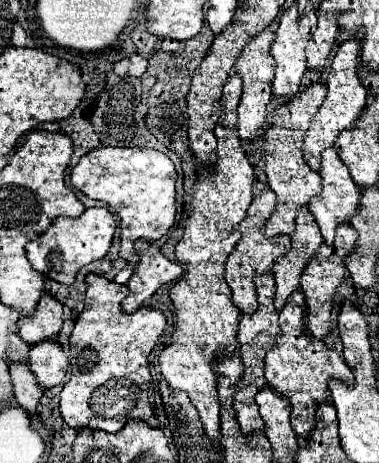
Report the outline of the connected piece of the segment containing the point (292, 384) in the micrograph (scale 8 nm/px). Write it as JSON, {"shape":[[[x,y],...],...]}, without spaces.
{"shape":[[[299,290],[289,296],[285,308],[279,312],[279,326],[281,326],[281,336],[277,338],[275,348],[271,348],[265,358],[265,378],[269,388],[273,388],[281,396],[287,396],[287,400],[291,402],[293,432],[305,442],[309,442],[315,426],[317,406],[331,398],[329,380],[353,384],[353,372],[333,348],[329,348],[325,342],[309,334],[305,296]]]}

